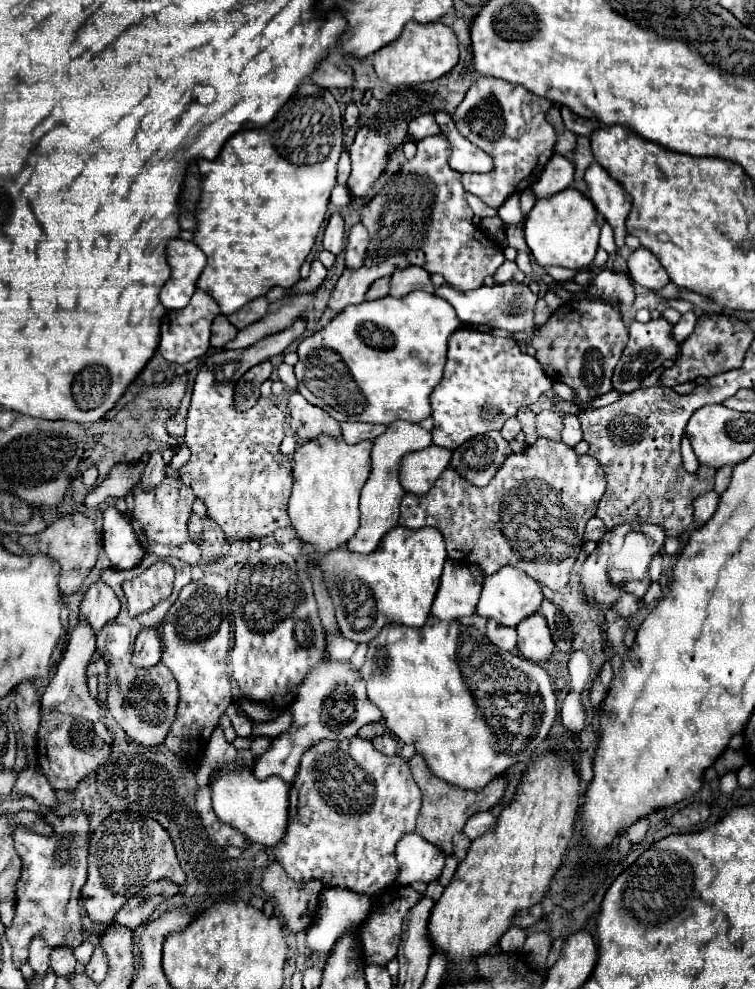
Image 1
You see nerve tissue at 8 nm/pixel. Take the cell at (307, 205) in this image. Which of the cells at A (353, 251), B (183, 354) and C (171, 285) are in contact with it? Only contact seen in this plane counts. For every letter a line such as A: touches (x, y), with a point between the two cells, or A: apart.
A: apart
B: touches (212, 297)
C: touches (205, 263)

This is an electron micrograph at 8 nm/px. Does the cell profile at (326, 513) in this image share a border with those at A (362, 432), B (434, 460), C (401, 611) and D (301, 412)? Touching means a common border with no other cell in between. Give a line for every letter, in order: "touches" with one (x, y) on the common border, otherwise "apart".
A: touches (356, 442)
B: apart
C: touches (312, 544)
D: touches (320, 434)

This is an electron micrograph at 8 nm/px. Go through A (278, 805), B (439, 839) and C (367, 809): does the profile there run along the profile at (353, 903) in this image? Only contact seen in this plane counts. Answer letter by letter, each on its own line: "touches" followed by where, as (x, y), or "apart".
A: apart
B: apart
C: touches (349, 890)

